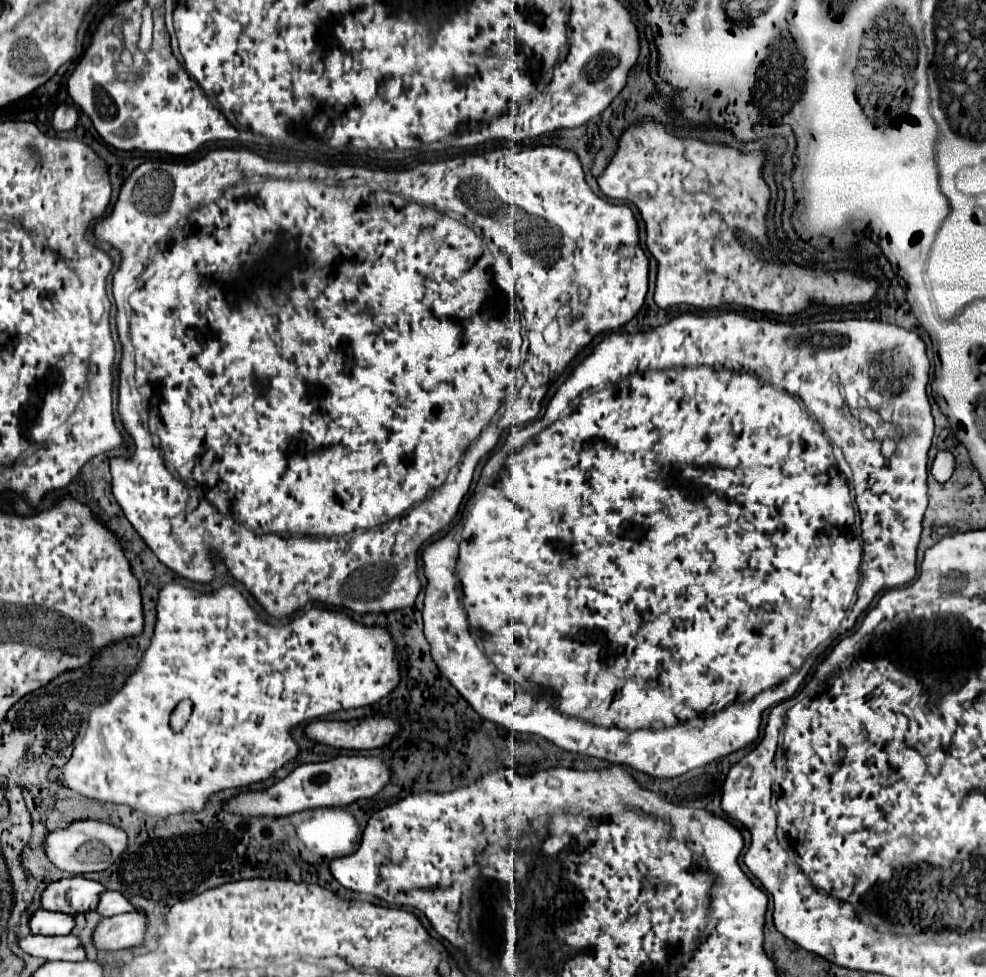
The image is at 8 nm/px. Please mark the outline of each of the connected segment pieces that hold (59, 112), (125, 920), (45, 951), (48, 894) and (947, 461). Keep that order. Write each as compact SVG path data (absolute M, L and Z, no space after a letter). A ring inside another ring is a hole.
M59 105L53 113L53 127L55 131L71 131L77 123L79 115L77 115L77 109L73 105Z
M141 911L107 917L95 929L93 939L99 949L129 949L143 943L149 919Z
M27 935L19 941L21 949L29 955L43 957L45 961L85 961L87 951L81 945L81 939L75 935L63 937L41 937L41 935Z
M73 877L73 879L61 879L51 883L43 891L41 905L45 911L59 911L67 915L79 915L79 913L91 913L99 905L99 897L107 889L93 879L85 877Z
M945 449L937 451L937 457L935 457L933 465L931 465L933 477L939 483L945 483L947 479L951 479L953 471L955 471L955 457L953 457L953 453L951 451L945 451Z

